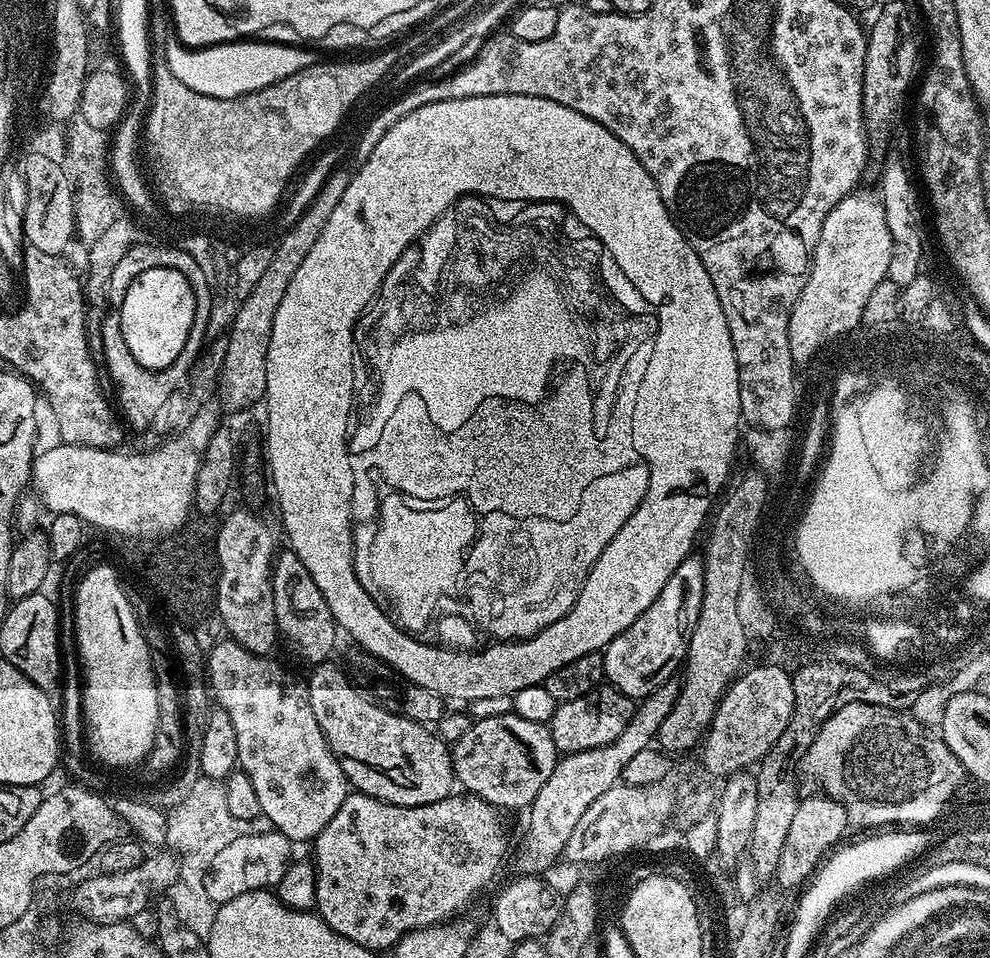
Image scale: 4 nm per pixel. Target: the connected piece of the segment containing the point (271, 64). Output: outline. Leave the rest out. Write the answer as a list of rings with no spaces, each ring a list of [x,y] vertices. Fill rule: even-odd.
[[[168,31],[165,67],[169,75],[192,90],[208,97],[232,98],[257,92],[298,70],[306,69],[318,56],[305,45],[277,44],[276,41],[232,41],[228,44],[212,44],[210,47],[190,48],[181,43],[175,31]],[[314,52],[314,53],[313,53]]]

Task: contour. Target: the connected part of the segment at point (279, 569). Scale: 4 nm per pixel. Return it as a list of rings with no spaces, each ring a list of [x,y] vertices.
[[[284,550],[277,555],[272,565],[272,589],[274,590],[274,618],[279,639],[307,666],[323,664],[336,648],[338,629],[322,590],[310,578],[310,570],[302,566],[302,558],[291,550]]]

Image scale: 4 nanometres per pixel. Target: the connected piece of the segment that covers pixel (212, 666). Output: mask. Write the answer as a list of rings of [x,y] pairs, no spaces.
[[[224,638],[221,644],[219,642],[213,643],[210,651],[207,653],[206,680],[210,685],[210,692],[214,697],[215,703],[223,708],[226,714],[230,714],[230,720],[234,722],[234,734],[238,734],[238,764],[250,778],[250,782],[254,782],[254,794],[258,794],[258,802],[260,803],[263,819],[268,819],[272,823],[269,825],[275,831],[281,832],[291,842],[298,842],[298,840],[312,842],[315,841],[316,835],[330,822],[330,818],[334,818],[334,814],[338,814],[338,808],[342,806],[342,802],[348,796],[350,785],[339,760],[330,750],[330,746],[322,734],[322,726],[318,726],[318,718],[314,718],[314,706],[310,706],[310,694],[308,693],[307,683],[303,679],[299,680],[294,673],[287,672],[282,665],[275,664],[274,661],[275,659],[266,656],[250,654],[250,650],[246,650],[241,644],[236,643],[235,640]]]

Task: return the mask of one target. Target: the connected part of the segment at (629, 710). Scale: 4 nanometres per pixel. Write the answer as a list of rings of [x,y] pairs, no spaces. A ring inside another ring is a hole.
[[[607,682],[582,698],[574,698],[565,704],[557,704],[556,713],[550,725],[557,753],[594,750],[614,742],[631,722],[633,711],[634,701]]]

